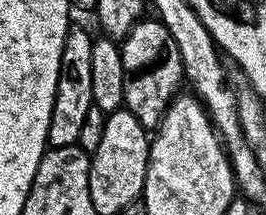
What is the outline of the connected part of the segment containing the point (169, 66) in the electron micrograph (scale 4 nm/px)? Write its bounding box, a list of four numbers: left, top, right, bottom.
[119,18,184,130]

